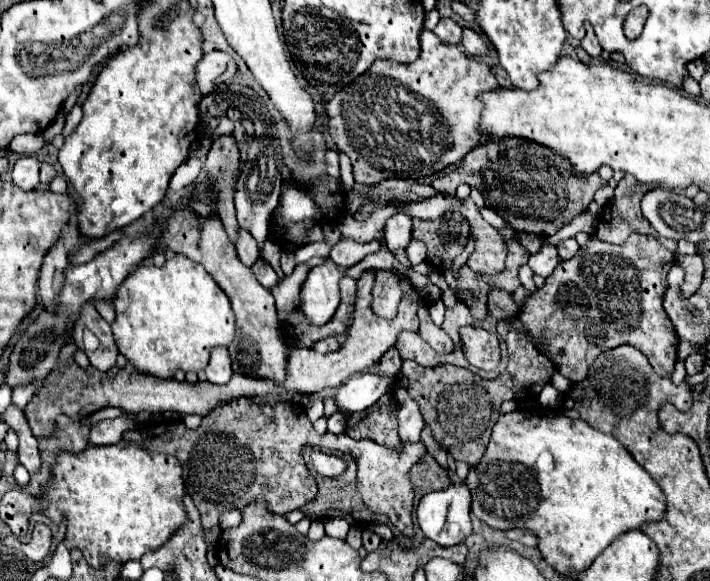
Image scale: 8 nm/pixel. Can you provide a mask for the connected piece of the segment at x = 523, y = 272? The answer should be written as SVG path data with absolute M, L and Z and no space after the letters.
M524 264L524 266L520 268L520 282L522 282L522 286L524 286L524 288L528 288L530 292L536 292L536 284L534 284L532 276L534 276L534 272L530 270L530 266L528 266L528 264Z

